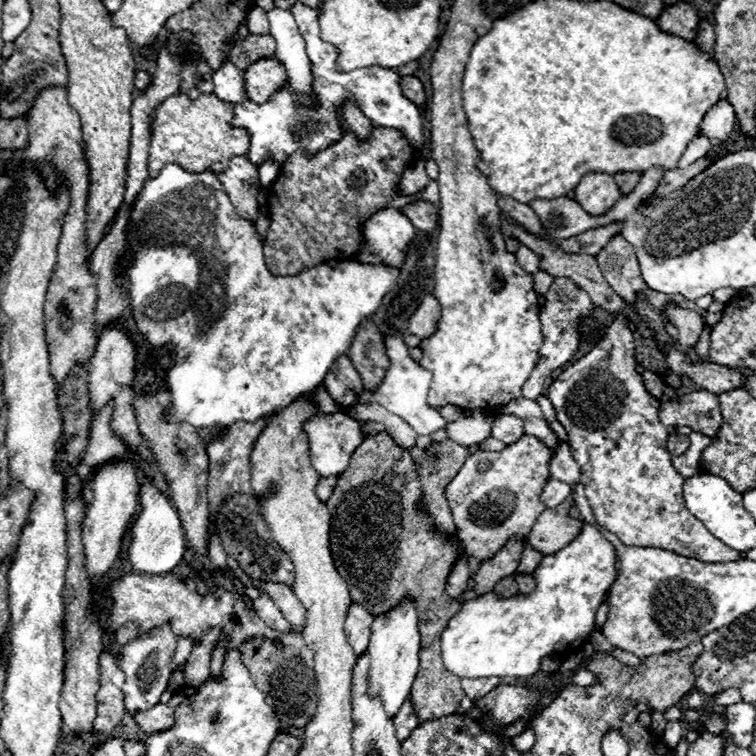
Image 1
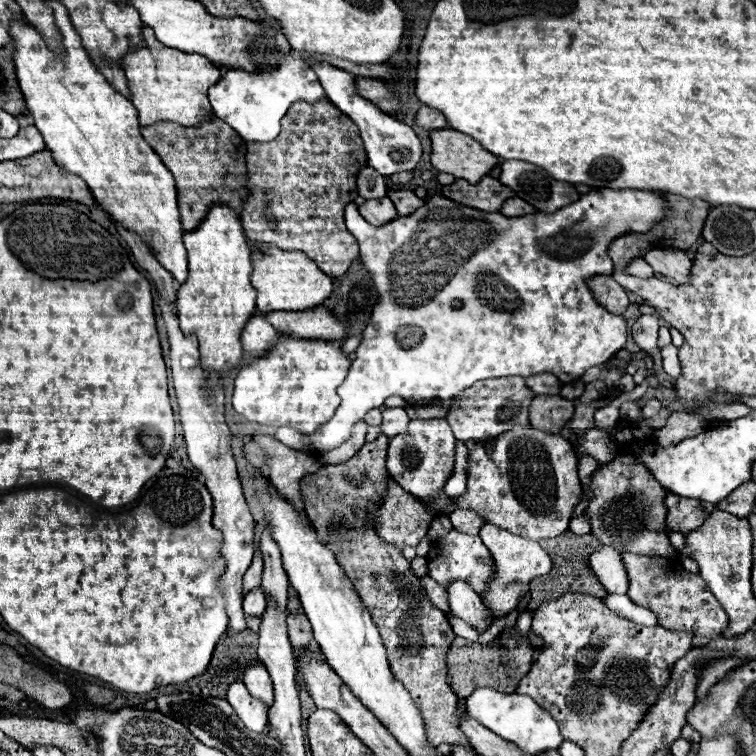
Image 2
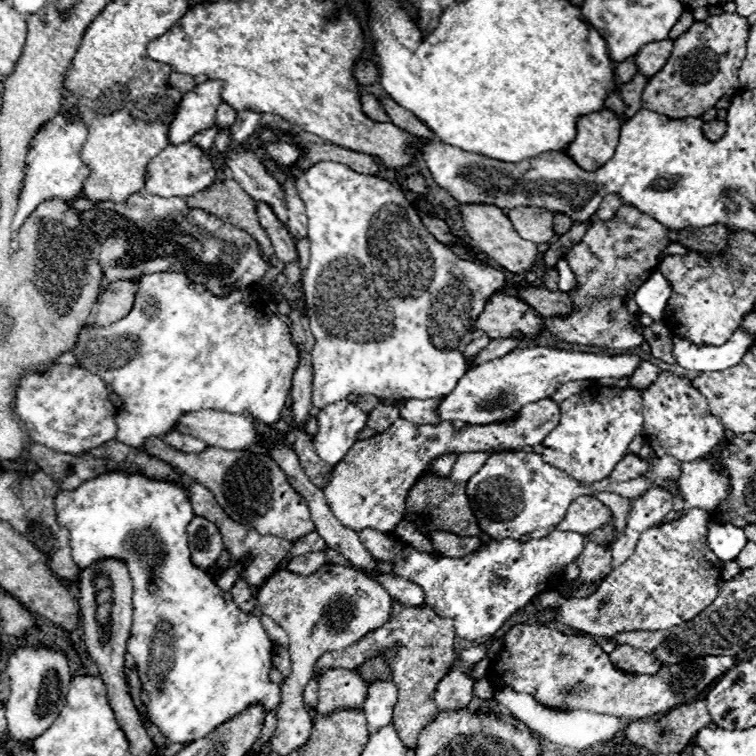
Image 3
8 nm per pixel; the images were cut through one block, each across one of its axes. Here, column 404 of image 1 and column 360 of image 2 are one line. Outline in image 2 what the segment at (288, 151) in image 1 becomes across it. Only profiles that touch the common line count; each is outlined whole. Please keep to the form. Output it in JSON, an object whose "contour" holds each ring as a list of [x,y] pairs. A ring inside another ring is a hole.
{"contour":[[[310,64],[310,66],[318,74],[318,80],[324,86],[324,90],[326,90],[328,98],[332,100],[332,104],[342,114],[352,118],[352,122],[358,126],[360,138],[362,138],[366,154],[368,154],[368,166],[372,166],[376,172],[380,172],[384,176],[392,176],[392,174],[396,174],[400,170],[414,170],[416,168],[416,164],[418,164],[418,160],[422,156],[422,144],[420,144],[420,138],[414,134],[414,130],[408,124],[390,118],[388,114],[384,114],[372,102],[360,98],[356,94],[354,76],[350,72],[338,70],[338,68],[330,66],[330,64]]]}

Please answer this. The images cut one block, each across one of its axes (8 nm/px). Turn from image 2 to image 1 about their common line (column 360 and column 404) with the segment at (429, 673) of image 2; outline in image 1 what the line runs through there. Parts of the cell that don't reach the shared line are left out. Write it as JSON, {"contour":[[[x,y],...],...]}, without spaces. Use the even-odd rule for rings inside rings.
{"contour":[[[380,432],[376,436],[366,438],[366,442],[362,442],[362,446],[358,446],[358,450],[352,454],[348,472],[342,472],[338,476],[336,490],[326,502],[326,508],[330,512],[330,524],[332,524],[330,550],[332,550],[334,566],[340,572],[340,576],[348,582],[352,602],[364,606],[372,616],[378,616],[398,606],[406,596],[414,598],[414,606],[418,610],[422,648],[420,648],[420,674],[414,680],[410,702],[414,706],[418,722],[422,724],[426,720],[436,720],[458,712],[460,700],[464,698],[464,690],[460,688],[460,678],[456,674],[450,674],[444,668],[440,656],[440,636],[446,624],[450,622],[450,618],[456,616],[462,608],[462,602],[458,598],[448,598],[444,594],[444,584],[448,580],[454,560],[460,554],[460,548],[446,536],[432,532],[430,520],[416,510],[416,504],[420,500],[422,500],[420,480],[418,480],[418,470],[412,460],[412,454],[406,448],[400,448],[390,434]]]}

